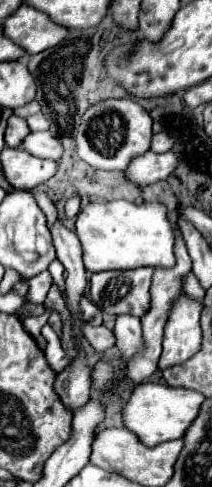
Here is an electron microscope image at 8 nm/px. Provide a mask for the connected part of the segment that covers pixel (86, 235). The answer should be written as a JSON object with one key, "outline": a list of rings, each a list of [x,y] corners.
{"outline":[[[88,203],[76,221],[76,233],[84,249],[84,267],[90,273],[136,267],[170,267],[174,265],[174,231],[160,203]]]}

